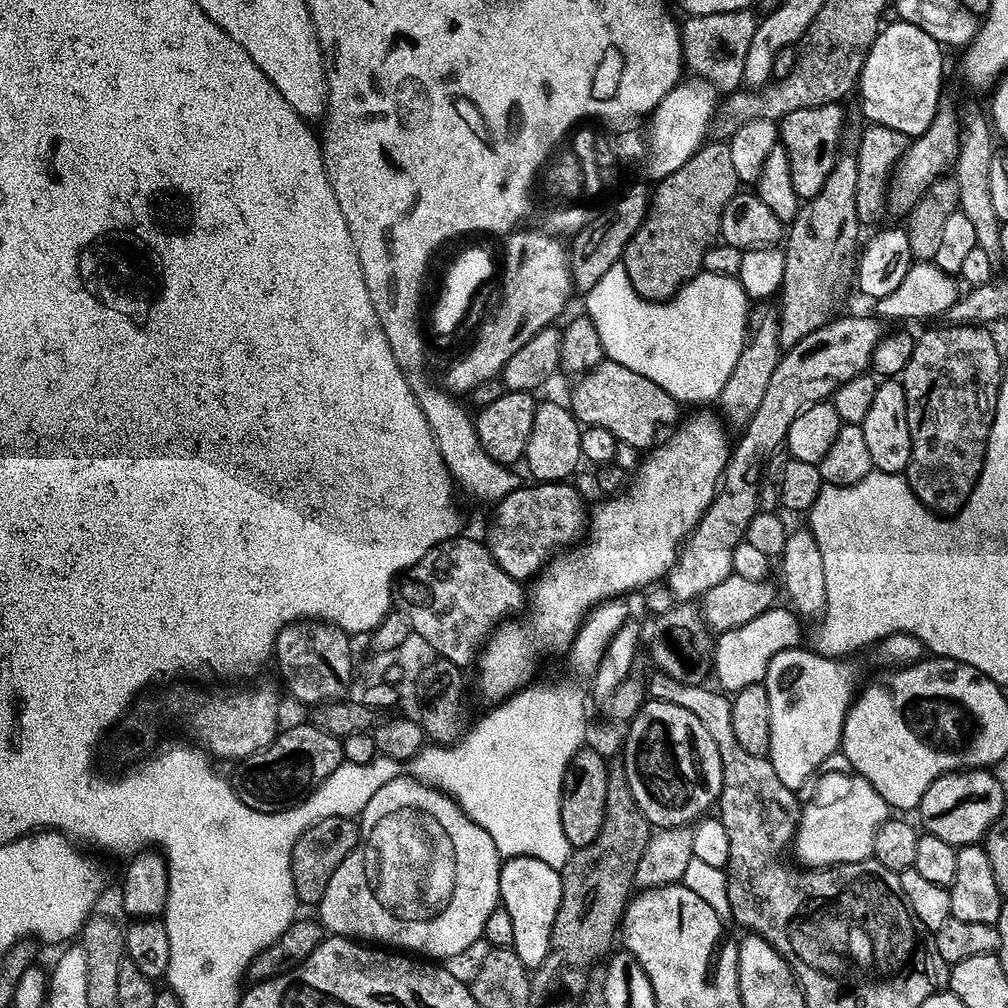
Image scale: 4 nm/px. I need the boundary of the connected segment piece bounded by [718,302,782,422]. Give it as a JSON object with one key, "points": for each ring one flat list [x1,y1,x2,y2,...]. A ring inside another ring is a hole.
{"points":[[772,302,753,303,748,314,744,349,738,362,734,362,734,370,730,370,730,378,726,378,726,386,720,391,719,404,730,412,736,412,740,422,747,421,754,410,758,410,758,402,762,402,762,394,766,394,766,386,770,386,770,374,774,374,781,355,779,307]]}

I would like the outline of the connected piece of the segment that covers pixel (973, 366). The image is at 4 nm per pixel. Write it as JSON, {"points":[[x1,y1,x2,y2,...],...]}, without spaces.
{"points":[[949,323,948,328,932,328,929,332,924,332,919,337,915,337,910,362,906,362,902,373,902,383,906,394,906,406,908,407,908,421,910,422,910,438,912,439,912,457,906,469,906,479,908,485,912,487,912,492,921,500,926,507,931,508,937,514,955,514,963,508,970,498,974,486,980,480,982,466,986,463,984,451,988,448,988,435,994,432,994,410,998,402,1000,393,1000,382,1005,375,1004,364,1000,361,1000,348,996,345,994,337,988,333,987,327,978,324,954,324]]}

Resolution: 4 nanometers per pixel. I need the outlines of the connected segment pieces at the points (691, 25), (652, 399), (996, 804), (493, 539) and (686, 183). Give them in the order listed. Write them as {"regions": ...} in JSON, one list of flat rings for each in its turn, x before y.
{"regions":[[[755,11,719,12,688,16,680,24,680,45,682,46,683,67,693,72,693,77,701,76,705,85,716,89,720,94,731,94,744,84,744,67,750,42,758,23]],[[607,358,583,373,573,384,576,385,572,388,570,411,581,425,602,426,614,434,616,441,629,443,639,450,651,449,661,439,660,431,667,424,675,425,681,419,681,405,666,394,662,386]],[[982,768,953,770,930,782,918,809,918,815,924,819,923,831,957,846,977,843,1006,806,1004,788,999,778,990,773]],[[532,482,529,488,517,486,505,494,501,500,495,501,492,512,492,521,488,524,488,537,486,543,494,562,510,574,510,578,521,582,533,579,561,550,575,545,586,532,586,508,584,500,576,488,571,488,568,482]],[[727,142,701,144,700,149,686,162,686,166,678,166,674,174,655,185,644,224,638,226,622,257,624,269,639,296,645,300,670,300,683,284,691,282,702,271,706,252,720,240,722,210,726,210,726,202,736,196,740,187,741,182,734,170]]]}

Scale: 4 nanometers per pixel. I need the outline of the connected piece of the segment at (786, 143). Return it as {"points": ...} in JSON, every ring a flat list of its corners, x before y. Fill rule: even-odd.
{"points":[[840,104,810,106,810,110,794,110,778,122,778,142,790,158,790,178,794,181,794,194,800,201,814,198,830,178,836,157,841,155,840,139,844,136,844,112]]}

